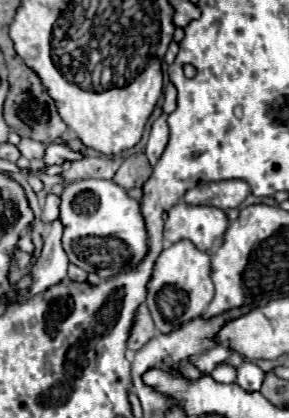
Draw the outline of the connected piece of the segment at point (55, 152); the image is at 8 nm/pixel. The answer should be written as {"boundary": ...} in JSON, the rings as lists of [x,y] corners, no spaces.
{"boundary":[[[49,144],[47,152],[45,152],[45,164],[63,164],[65,160],[73,162],[73,160],[83,160],[81,152],[75,152],[69,148],[69,144]]]}

